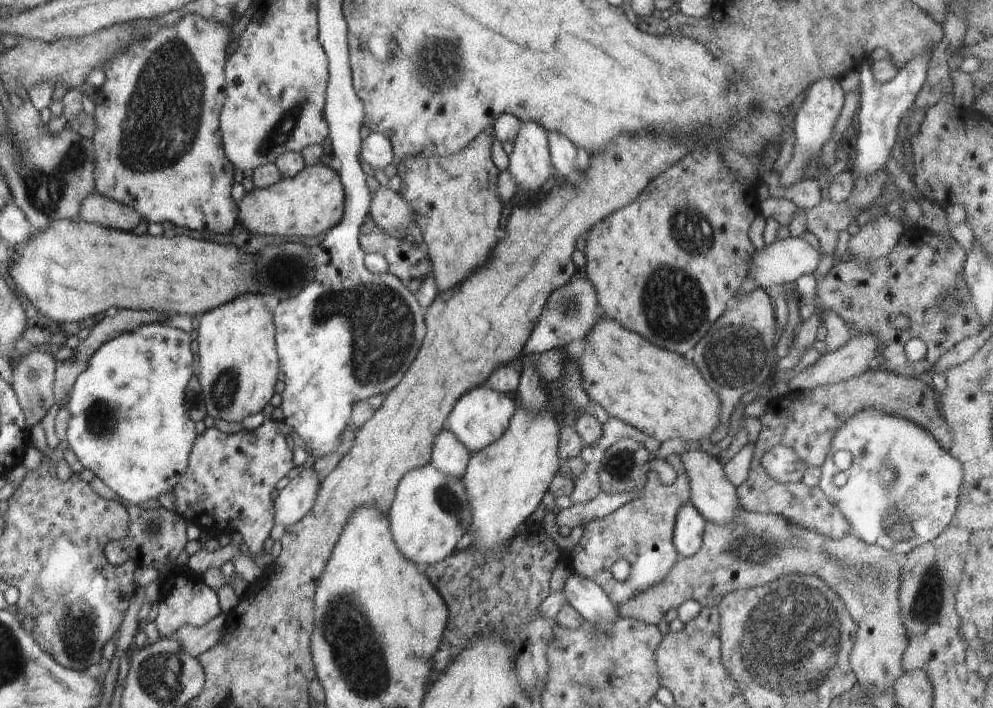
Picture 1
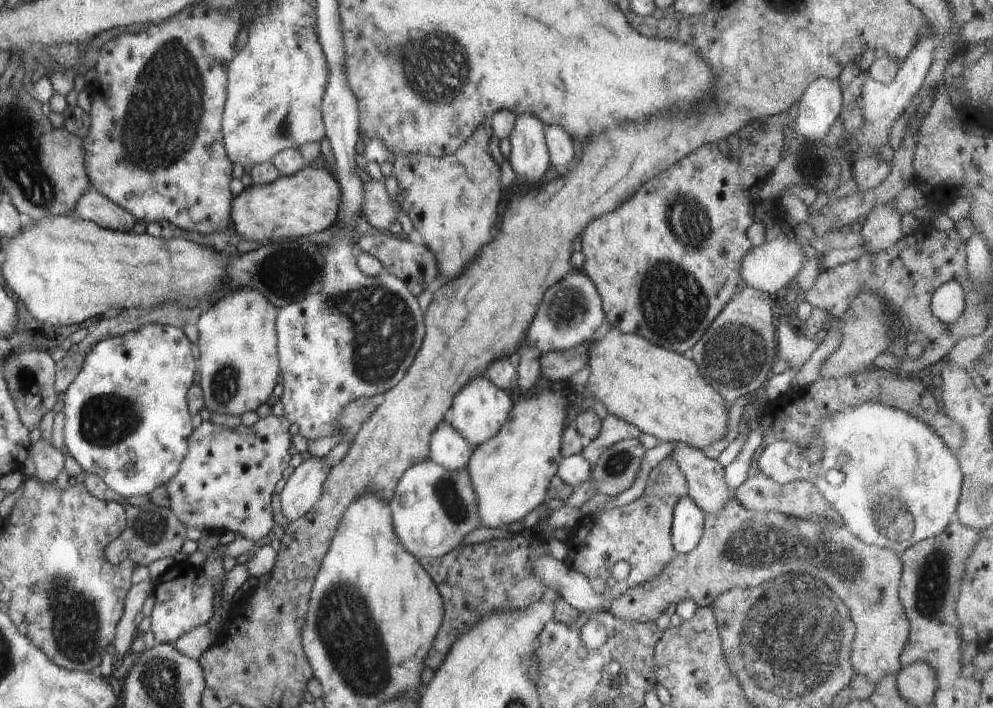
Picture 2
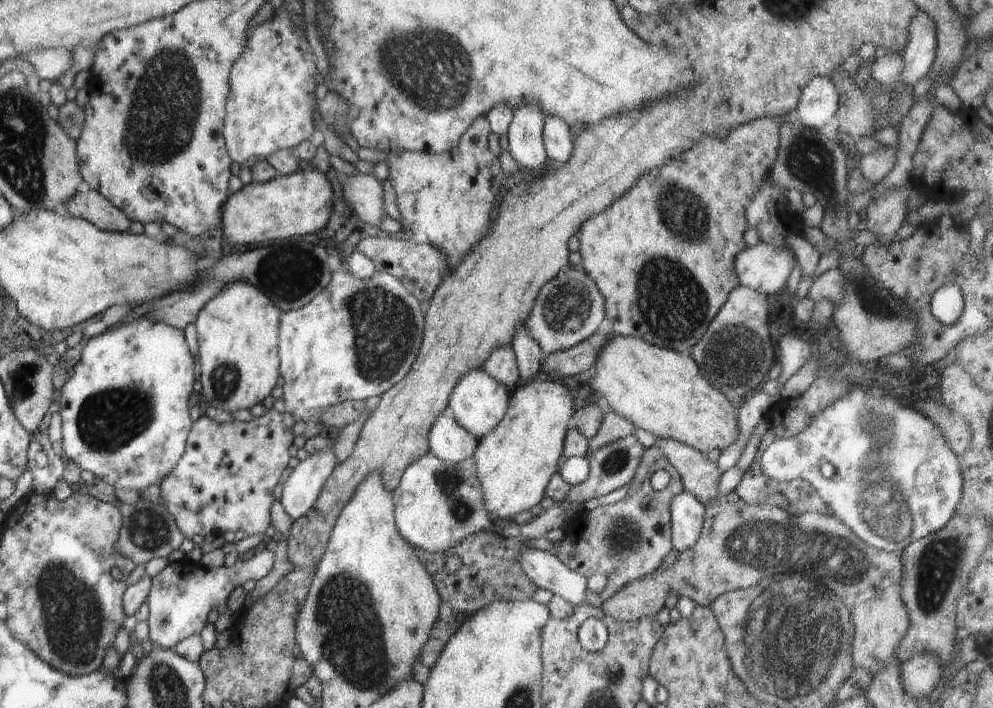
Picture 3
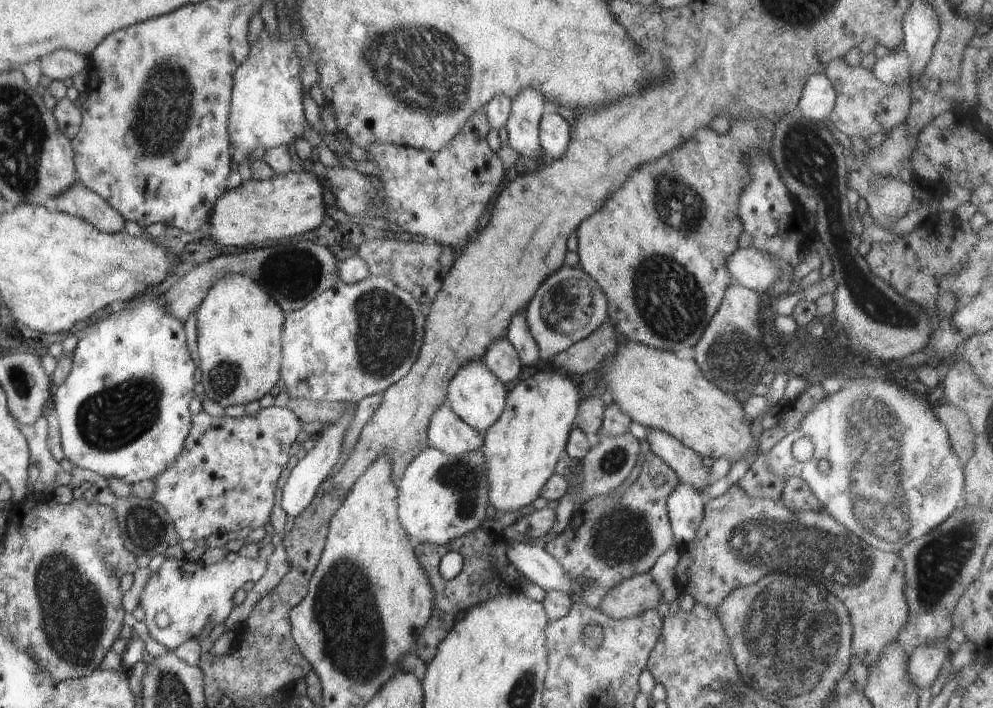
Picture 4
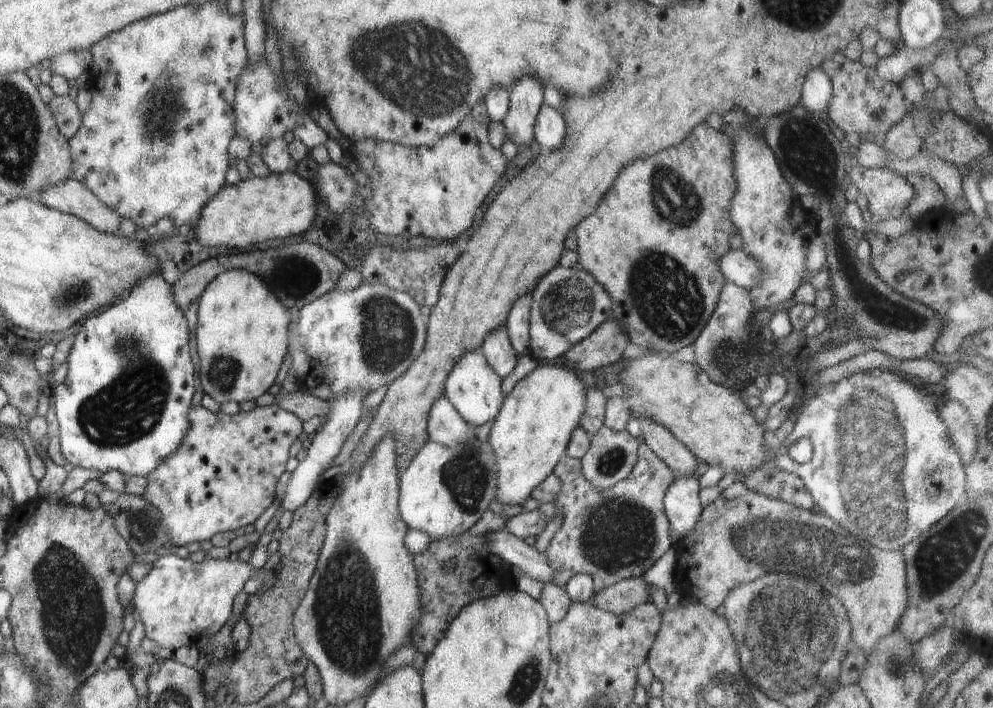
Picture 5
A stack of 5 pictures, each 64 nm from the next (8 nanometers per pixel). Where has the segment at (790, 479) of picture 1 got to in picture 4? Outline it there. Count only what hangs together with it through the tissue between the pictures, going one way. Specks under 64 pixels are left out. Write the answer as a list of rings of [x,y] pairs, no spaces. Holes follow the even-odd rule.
[[[858,373],[846,376],[841,385],[836,393],[820,400],[804,416],[800,426],[763,454],[763,458],[776,476],[804,480],[824,511],[853,535],[866,540],[872,548],[898,553],[905,544],[942,524],[963,504],[966,480],[962,463],[953,451],[946,426],[934,416],[932,404],[918,398],[912,390],[902,388],[896,381],[863,377]],[[800,438],[809,438],[814,444],[814,454],[807,462],[796,460],[792,454],[792,444]],[[821,460],[828,462],[828,474],[818,470]]]

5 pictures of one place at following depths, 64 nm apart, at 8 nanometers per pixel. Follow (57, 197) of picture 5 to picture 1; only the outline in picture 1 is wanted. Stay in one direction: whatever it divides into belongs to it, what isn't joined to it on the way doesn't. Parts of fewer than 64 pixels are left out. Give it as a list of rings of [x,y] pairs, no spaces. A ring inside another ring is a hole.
[[[95,192],[85,199],[81,207],[81,218],[87,223],[101,225],[115,231],[133,232],[144,218],[143,211],[126,206],[121,202],[110,200]]]

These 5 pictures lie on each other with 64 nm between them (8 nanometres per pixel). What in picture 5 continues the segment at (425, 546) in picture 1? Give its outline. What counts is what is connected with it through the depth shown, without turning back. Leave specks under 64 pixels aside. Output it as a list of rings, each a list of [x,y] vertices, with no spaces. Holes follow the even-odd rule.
[[[476,435],[474,440],[446,448],[428,440],[412,459],[408,468],[399,475],[399,511],[409,530],[430,536],[432,540],[450,538],[466,533],[476,524],[488,505],[495,507],[496,501],[496,460],[488,443]]]

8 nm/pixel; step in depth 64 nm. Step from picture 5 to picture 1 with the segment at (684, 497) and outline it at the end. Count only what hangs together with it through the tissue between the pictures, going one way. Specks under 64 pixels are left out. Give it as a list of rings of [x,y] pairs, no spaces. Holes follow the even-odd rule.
[[[689,501],[676,516],[672,540],[680,557],[694,556],[702,546],[706,520]]]

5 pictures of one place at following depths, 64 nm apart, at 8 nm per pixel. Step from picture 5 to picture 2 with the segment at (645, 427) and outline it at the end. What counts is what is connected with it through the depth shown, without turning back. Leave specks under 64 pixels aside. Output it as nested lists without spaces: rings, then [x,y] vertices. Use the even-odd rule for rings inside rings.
[[[675,443],[672,446],[672,454],[670,456],[676,460],[680,472],[686,478],[688,496],[696,502],[698,508],[702,508],[702,512],[705,514],[718,514],[726,506],[730,496],[734,495],[730,488],[726,488],[726,482],[724,482],[725,468],[716,459],[710,459],[706,456],[702,449],[697,449],[684,443]]]

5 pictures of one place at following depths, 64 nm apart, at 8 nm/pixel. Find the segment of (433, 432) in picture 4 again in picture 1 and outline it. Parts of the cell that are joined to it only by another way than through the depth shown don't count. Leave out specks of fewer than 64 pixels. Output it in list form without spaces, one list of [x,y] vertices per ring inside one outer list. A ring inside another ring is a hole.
[[[450,430],[438,432],[432,446],[431,463],[444,476],[462,478],[471,459],[470,452]]]

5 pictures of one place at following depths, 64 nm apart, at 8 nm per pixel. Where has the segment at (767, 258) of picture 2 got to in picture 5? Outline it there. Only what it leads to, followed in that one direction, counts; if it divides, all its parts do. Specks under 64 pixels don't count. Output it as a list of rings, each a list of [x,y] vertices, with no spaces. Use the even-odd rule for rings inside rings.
[[[729,249],[722,255],[718,268],[727,282],[748,290],[762,282],[762,270],[758,268],[758,262],[742,249]]]

